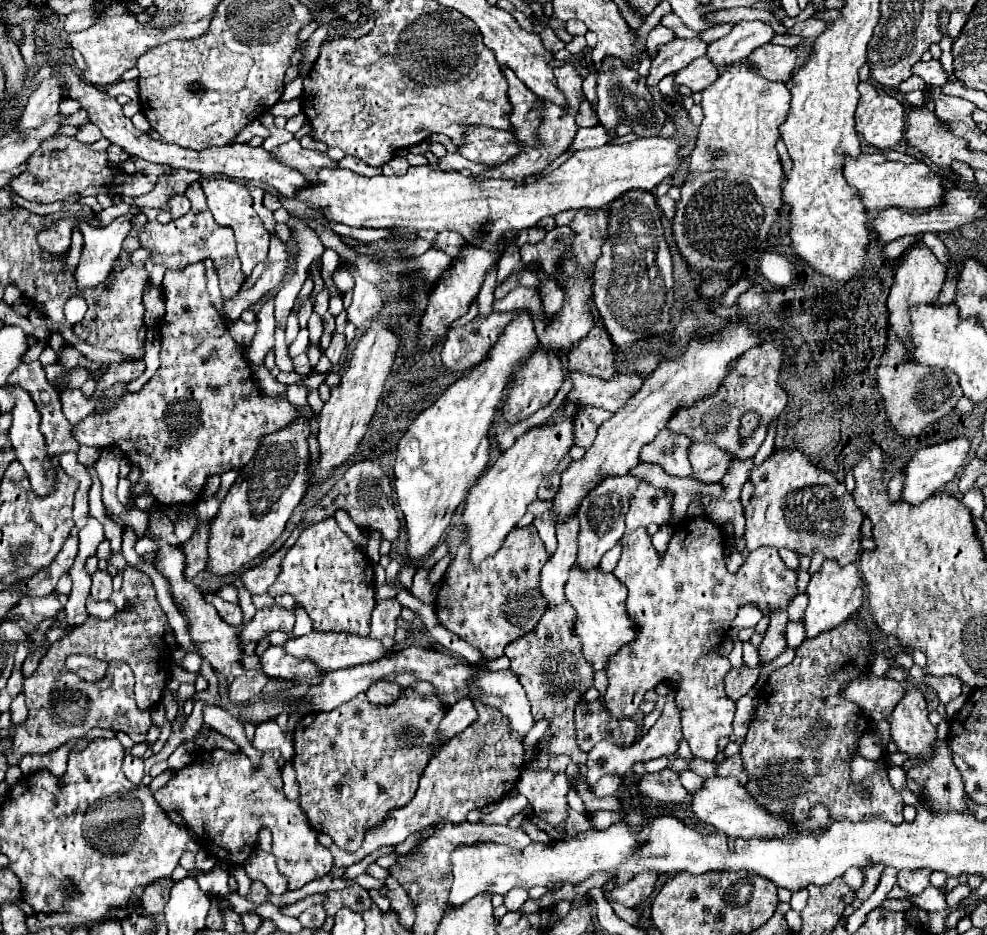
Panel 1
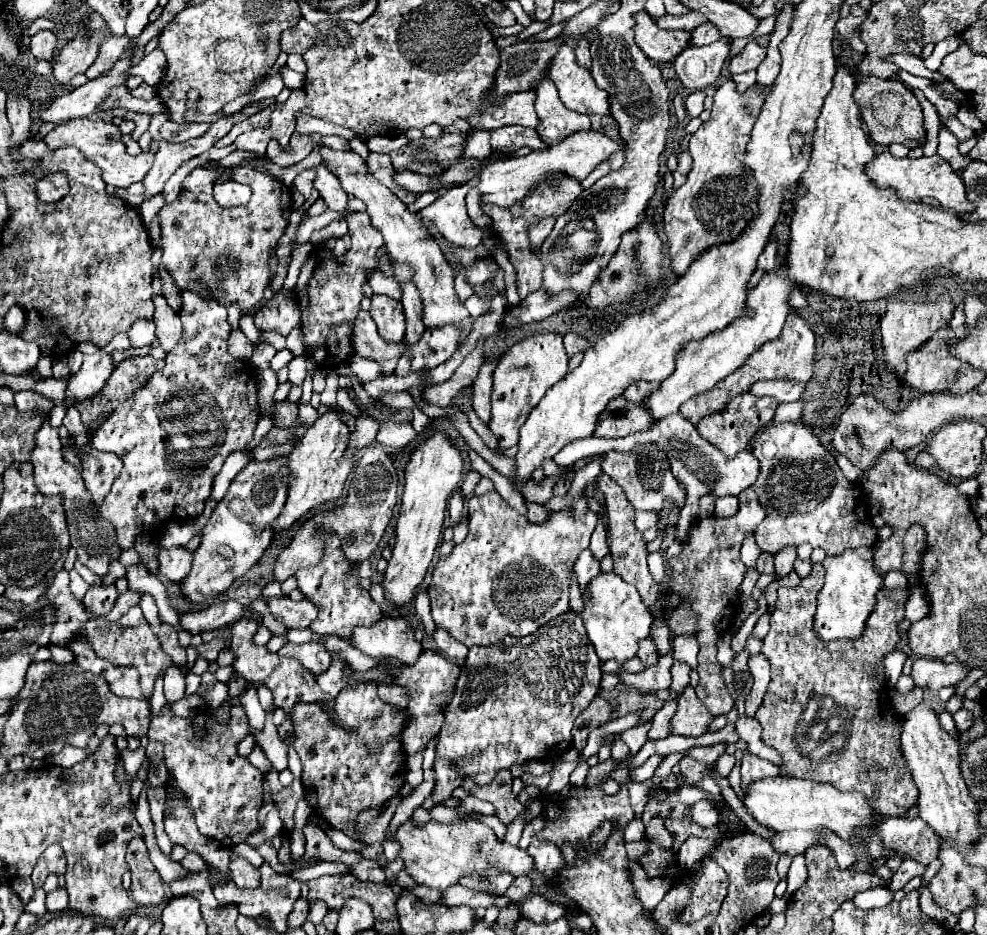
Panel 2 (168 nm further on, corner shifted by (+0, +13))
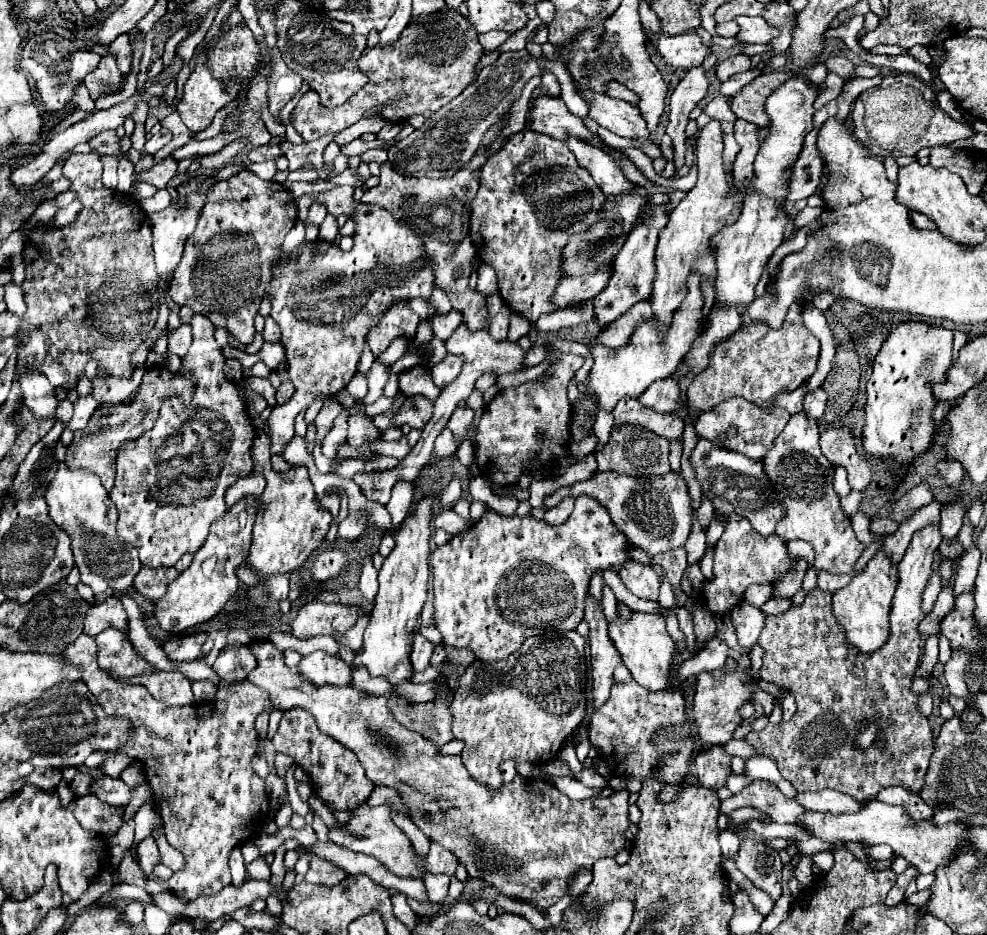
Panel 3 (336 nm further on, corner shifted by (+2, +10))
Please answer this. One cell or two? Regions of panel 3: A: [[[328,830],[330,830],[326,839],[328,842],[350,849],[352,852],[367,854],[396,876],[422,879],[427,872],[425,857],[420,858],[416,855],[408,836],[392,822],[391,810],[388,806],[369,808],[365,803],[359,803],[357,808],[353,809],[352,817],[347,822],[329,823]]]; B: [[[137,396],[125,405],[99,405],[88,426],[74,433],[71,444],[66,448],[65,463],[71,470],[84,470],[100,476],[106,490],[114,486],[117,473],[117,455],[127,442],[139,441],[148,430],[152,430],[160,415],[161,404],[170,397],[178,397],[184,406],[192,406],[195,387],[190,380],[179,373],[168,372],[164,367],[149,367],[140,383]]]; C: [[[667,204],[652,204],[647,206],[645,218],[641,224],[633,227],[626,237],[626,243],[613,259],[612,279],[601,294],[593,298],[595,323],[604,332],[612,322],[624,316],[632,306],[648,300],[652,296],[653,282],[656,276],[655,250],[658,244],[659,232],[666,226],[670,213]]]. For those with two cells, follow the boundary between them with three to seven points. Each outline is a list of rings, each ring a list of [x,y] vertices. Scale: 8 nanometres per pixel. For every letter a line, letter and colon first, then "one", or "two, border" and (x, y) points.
A: one
B: one
C: one

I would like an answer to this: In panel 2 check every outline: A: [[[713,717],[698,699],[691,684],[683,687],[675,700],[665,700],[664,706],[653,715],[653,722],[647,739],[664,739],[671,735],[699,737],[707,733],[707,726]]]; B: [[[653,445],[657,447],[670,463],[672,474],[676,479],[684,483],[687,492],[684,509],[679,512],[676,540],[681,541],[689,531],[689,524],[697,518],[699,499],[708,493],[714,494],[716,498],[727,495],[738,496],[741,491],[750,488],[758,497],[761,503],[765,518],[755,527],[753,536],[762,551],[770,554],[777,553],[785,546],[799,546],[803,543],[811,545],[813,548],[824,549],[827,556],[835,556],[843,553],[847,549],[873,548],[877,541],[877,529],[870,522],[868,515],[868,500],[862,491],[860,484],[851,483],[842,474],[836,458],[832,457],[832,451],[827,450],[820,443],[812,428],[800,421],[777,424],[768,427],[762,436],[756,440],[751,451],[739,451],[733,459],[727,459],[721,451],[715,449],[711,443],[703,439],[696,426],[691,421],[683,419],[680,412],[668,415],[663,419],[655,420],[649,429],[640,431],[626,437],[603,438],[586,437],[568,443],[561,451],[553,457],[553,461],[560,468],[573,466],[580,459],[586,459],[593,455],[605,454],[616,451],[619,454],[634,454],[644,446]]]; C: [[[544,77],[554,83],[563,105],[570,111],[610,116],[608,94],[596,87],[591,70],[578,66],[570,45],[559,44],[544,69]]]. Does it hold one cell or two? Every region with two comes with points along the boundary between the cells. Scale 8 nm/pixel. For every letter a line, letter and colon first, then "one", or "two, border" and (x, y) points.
A: two, border (676, 699), (676, 708), (667, 722), (669, 733)
B: two, border (750, 452), (758, 462), (758, 472), (749, 487)
C: one

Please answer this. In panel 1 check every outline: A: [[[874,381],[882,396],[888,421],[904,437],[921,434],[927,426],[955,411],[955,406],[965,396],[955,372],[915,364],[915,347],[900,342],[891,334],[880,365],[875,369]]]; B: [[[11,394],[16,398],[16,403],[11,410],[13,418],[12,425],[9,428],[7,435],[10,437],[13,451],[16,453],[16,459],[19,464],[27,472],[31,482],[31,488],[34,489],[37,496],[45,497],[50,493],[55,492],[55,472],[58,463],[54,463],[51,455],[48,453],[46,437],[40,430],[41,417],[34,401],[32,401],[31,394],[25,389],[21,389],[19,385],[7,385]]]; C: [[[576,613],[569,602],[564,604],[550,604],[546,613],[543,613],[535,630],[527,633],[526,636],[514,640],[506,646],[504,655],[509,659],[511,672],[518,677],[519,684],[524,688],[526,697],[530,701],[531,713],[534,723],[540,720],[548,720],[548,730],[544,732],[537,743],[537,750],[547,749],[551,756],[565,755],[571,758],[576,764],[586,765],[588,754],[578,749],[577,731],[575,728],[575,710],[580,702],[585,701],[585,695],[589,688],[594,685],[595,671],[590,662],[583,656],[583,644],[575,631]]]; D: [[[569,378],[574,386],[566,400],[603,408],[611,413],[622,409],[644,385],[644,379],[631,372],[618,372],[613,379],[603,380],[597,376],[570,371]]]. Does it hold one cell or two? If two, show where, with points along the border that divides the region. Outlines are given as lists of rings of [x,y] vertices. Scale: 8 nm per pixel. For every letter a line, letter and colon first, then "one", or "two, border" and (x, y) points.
A: one
B: one
C: one
D: one

